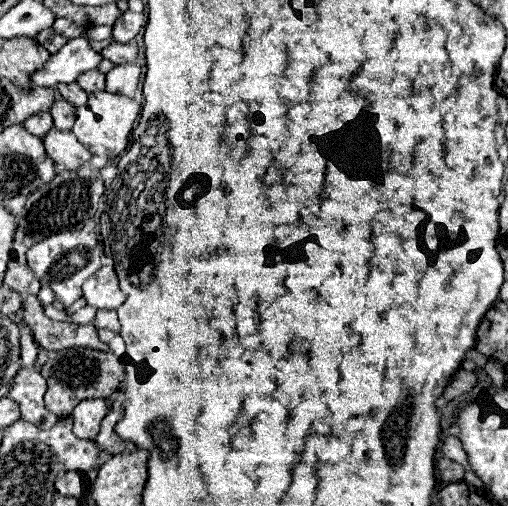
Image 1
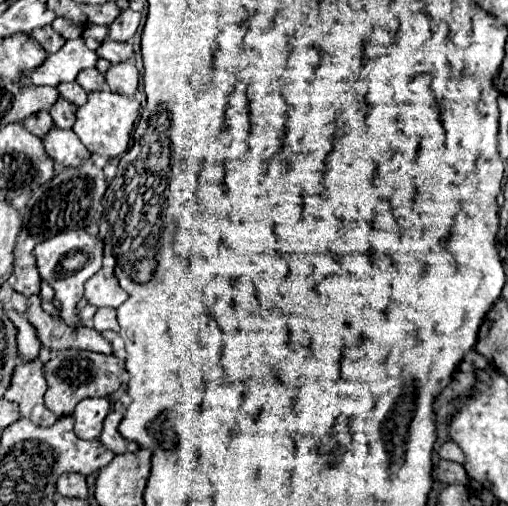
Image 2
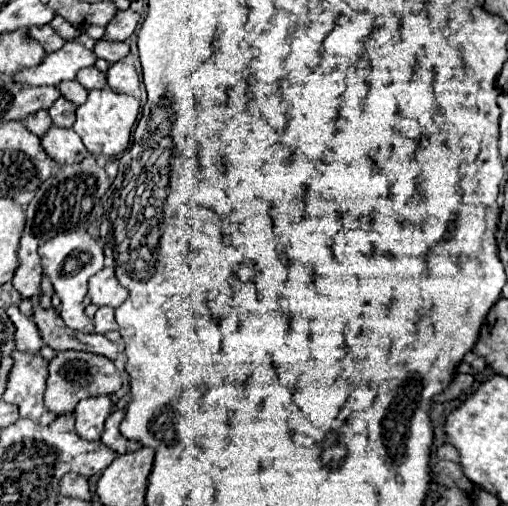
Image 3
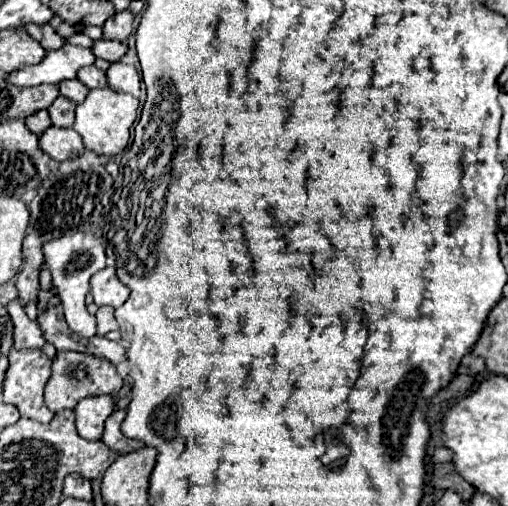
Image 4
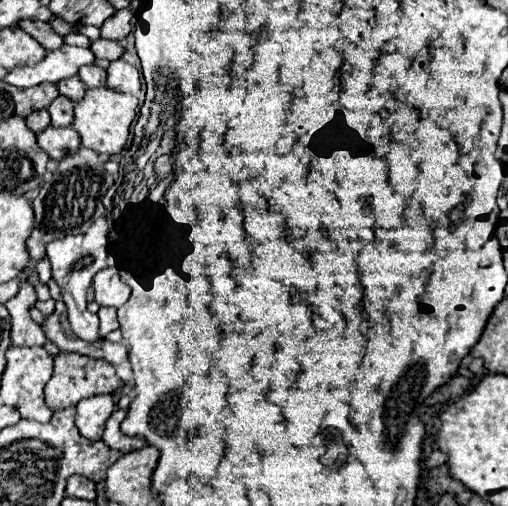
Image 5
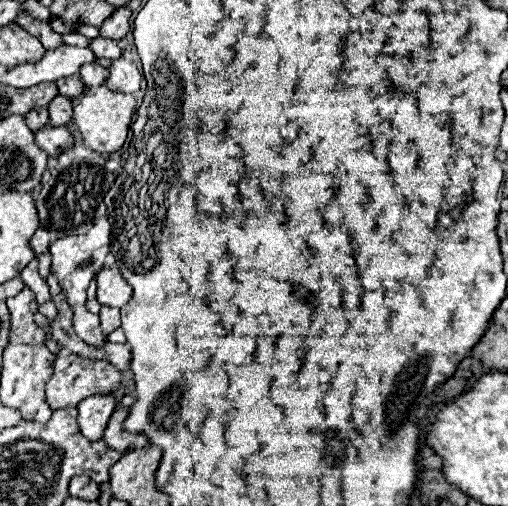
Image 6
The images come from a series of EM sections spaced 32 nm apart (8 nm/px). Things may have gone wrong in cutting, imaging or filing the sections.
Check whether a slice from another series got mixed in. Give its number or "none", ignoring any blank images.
none

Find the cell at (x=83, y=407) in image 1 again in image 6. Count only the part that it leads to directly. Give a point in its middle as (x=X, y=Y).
(x=93, y=414)

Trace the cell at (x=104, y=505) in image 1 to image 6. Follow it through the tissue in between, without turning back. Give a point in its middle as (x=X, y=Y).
(x=132, y=480)

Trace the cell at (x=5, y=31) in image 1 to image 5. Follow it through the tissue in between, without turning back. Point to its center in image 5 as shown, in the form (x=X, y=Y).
(x=9, y=13)

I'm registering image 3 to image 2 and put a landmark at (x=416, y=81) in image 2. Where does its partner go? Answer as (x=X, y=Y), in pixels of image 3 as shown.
(x=416, y=81)

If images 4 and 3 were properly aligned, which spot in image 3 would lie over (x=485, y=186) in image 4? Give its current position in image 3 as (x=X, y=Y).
(x=485, y=186)

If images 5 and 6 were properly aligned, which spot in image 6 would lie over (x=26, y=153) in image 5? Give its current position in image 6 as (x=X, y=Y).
(x=26, y=153)

